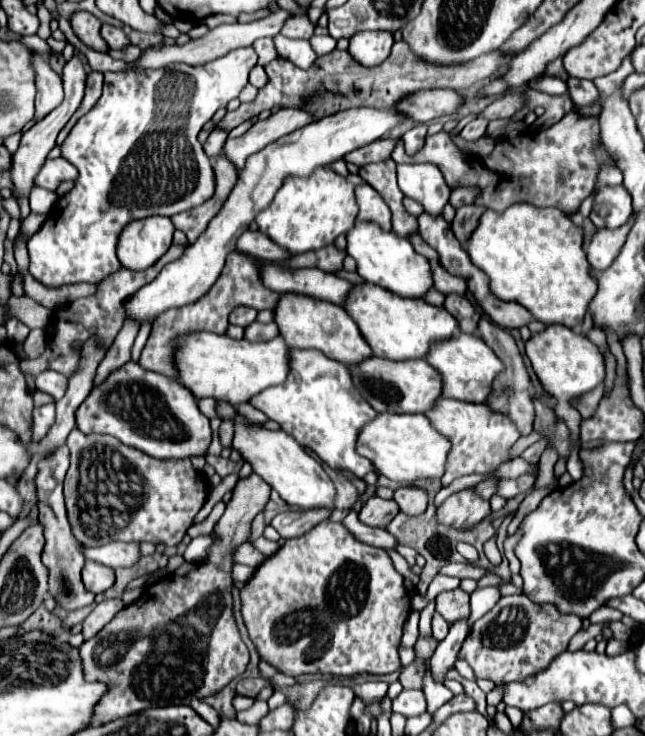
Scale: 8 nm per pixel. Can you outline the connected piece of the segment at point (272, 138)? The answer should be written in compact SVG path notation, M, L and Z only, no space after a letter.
M280 108L270 118L256 120L246 134L242 134L238 138L228 138L222 154L226 154L238 168L242 168L250 154L264 150L268 144L276 142L278 138L282 138L302 126L308 126L308 122L314 122L314 120L316 118L310 118L310 114L306 114L306 110Z

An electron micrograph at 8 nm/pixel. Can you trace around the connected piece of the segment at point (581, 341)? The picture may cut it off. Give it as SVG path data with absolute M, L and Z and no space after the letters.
M548 324L542 332L532 334L530 340L526 342L526 356L532 362L532 370L536 372L538 380L542 382L544 390L556 398L554 411L558 421L564 421L570 430L570 440L573 450L567 460L566 470L574 481L582 477L583 465L579 458L580 444L575 444L579 440L580 422L582 420L579 412L572 409L570 398L580 396L584 392L590 392L592 388L598 386L598 382L604 380L604 358L598 352L598 348L586 338L564 324Z

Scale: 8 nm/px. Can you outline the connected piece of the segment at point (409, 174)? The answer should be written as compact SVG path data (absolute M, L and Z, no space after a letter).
M398 164L398 186L404 196L420 202L424 212L430 216L440 216L450 198L450 188L444 182L442 172L434 164Z

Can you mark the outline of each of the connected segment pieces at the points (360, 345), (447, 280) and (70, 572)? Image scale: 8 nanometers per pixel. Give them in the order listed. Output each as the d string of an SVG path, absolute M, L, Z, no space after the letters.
M282 294L278 298L278 306L274 308L274 322L280 330L280 336L292 348L314 348L342 364L358 364L372 356L372 350L364 342L356 322L342 306L330 306L330 302L318 302L316 298L296 298L296 294Z
M436 266L434 270L432 270L432 274L434 274L434 288L438 290L438 292L442 292L444 296L446 294L466 294L466 282L462 282L462 278L456 278L456 276L452 276L452 274L448 274L442 266Z
M60 446L58 450L54 450L54 454L50 454L50 458L42 460L42 466L38 466L34 484L36 484L36 496L38 496L38 522L42 522L44 538L46 538L46 546L42 550L42 562L50 570L50 594L56 598L56 602L62 608L78 610L82 606L92 604L96 596L84 588L80 578L80 570L86 558L82 558L82 550L76 538L72 536L70 524L66 518L66 506L62 496L62 482L64 482L66 470L68 470L68 448Z

